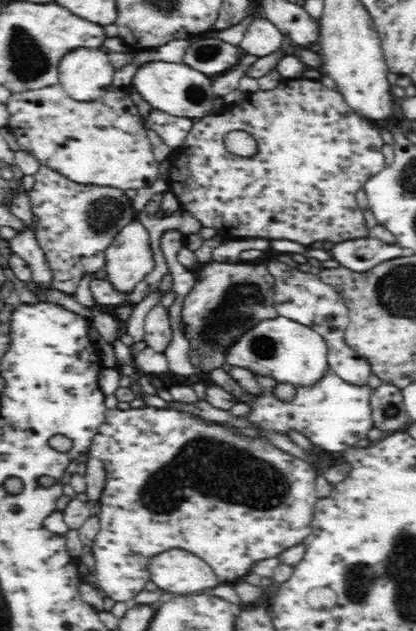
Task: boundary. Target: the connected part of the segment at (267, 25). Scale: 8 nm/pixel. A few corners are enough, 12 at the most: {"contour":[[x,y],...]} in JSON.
{"contour":[[255,17],[239,46],[256,57],[281,50],[284,34]]}

